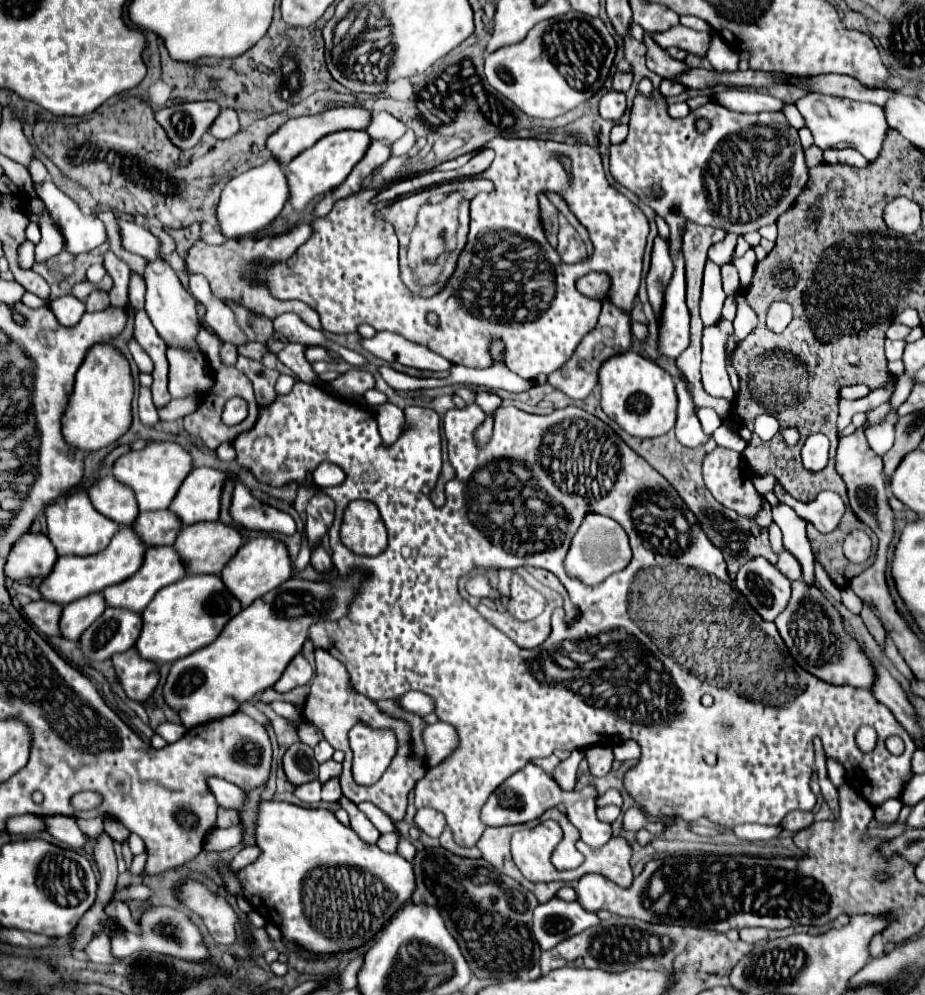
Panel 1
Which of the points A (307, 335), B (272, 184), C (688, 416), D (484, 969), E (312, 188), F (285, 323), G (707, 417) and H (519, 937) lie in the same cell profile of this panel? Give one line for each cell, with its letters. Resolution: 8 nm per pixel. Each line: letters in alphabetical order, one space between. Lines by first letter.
A F
B
C
D H
E
G

